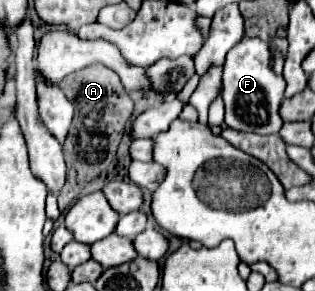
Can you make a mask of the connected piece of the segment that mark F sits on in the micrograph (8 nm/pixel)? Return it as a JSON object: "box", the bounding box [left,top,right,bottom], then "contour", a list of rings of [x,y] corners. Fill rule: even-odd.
{"box":[222,38,284,134],"contour":[[[242,38],[226,56],[222,70],[222,98],[226,106],[224,122],[240,132],[254,134],[278,134],[282,118],[278,116],[280,102],[284,98],[284,78],[276,76],[268,66],[270,52],[268,44],[258,38]]]}

